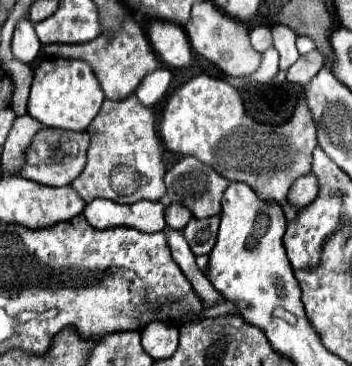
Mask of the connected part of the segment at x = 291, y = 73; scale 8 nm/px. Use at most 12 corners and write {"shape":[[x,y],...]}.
{"shape":[[319,52],[301,56],[287,82],[305,86],[323,68]]}

